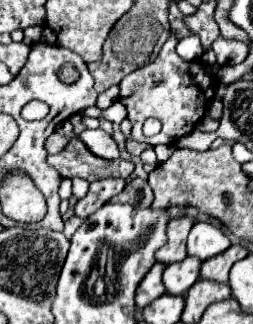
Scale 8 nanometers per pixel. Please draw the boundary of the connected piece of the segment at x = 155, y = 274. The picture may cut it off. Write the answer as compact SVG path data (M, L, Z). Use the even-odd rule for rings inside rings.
M154 264L148 270L148 274L144 276L144 282L138 284L138 288L136 288L136 306L138 308L148 306L152 300L156 300L158 296L164 294L162 272L164 272L164 264Z

